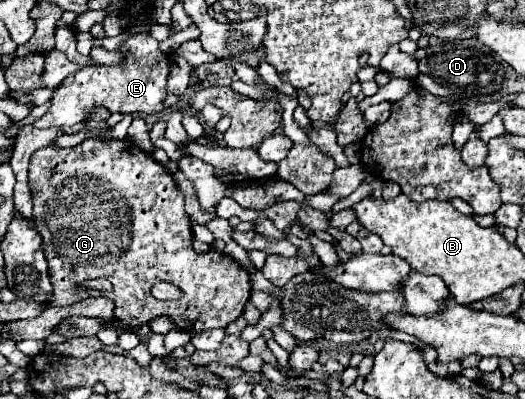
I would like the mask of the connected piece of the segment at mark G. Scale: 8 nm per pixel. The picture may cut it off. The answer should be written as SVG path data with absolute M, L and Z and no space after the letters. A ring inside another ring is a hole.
M99 140L83 142L75 150L47 146L37 150L29 162L29 188L33 194L33 222L43 238L43 252L49 262L49 278L53 284L53 296L47 302L51 306L67 306L91 296L105 296L113 300L113 320L125 328L135 330L157 316L169 316L179 330L203 332L211 328L227 328L243 314L251 296L249 272L241 268L227 254L197 254L191 244L191 220L183 208L183 194L177 188L171 172L159 164L151 154L139 148L131 140ZM107 278L113 284L111 292L87 292L75 286L83 280ZM155 282L169 282L177 286L183 296L179 300L159 302L151 296Z

